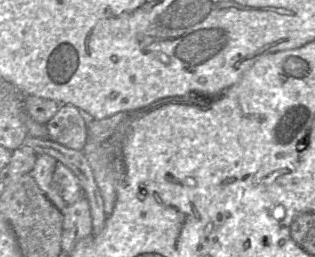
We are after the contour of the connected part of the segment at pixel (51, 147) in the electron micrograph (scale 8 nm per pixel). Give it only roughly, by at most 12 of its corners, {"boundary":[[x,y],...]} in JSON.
{"boundary":[[27,136],[22,146],[48,154],[78,178],[89,201],[92,234],[105,225],[100,189],[82,150]]}

